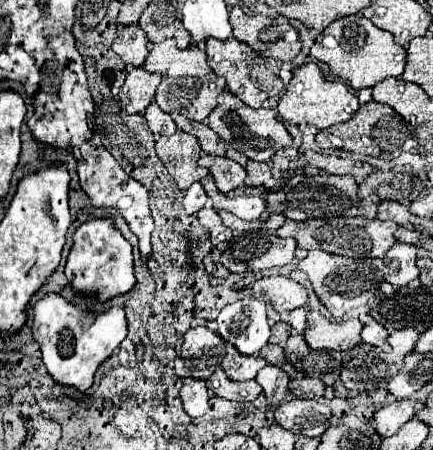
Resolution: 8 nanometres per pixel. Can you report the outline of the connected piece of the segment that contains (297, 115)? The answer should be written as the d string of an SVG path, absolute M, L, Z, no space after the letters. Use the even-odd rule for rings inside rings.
M313 62L295 70L293 80L287 84L287 90L285 90L285 94L283 94L283 98L279 100L279 106L277 106L277 112L285 122L295 124L295 126L313 124L319 130L325 130L333 124L349 122L357 110L359 110L357 96L343 82L323 80L321 70Z

